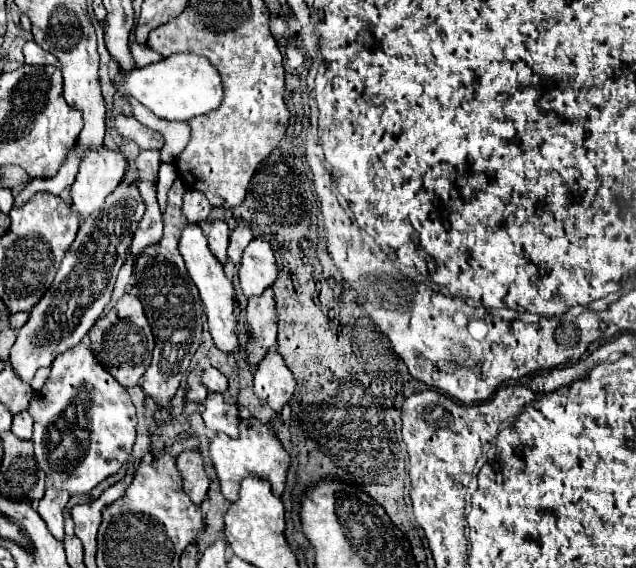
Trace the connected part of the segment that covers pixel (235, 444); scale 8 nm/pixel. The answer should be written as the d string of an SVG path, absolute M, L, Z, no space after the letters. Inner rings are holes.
M242 419L238 439L232 439L224 433L218 433L210 443L210 455L212 455L216 475L220 479L222 495L232 503L238 501L240 481L248 475L256 475L260 479L270 481L272 493L276 497L280 497L284 487L286 487L286 473L288 473L288 465L290 465L290 455L282 447L280 439L258 419Z

